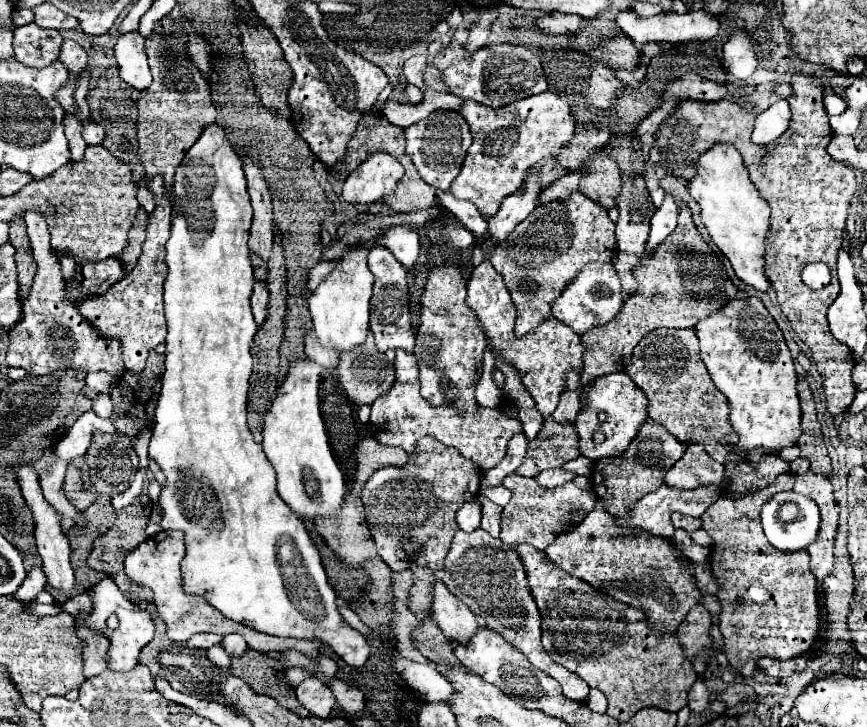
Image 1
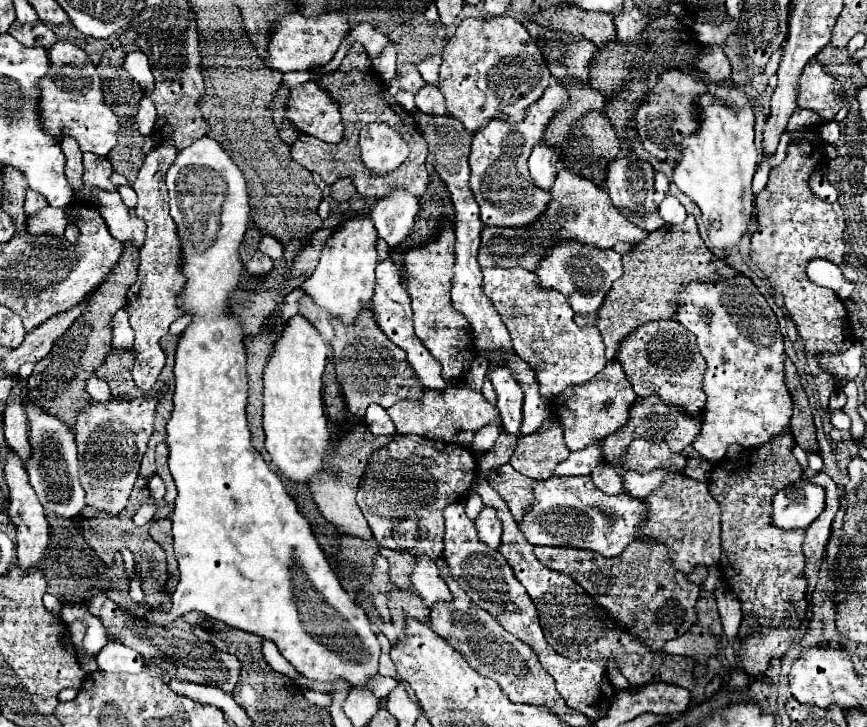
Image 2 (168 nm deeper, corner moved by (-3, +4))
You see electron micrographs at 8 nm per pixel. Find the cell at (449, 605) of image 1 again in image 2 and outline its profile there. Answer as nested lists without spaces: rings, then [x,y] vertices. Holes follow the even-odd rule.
[[[427,555],[417,557],[411,573],[411,585],[427,607],[439,601],[447,601],[447,603],[451,601],[451,593],[445,581],[439,577],[439,567]]]

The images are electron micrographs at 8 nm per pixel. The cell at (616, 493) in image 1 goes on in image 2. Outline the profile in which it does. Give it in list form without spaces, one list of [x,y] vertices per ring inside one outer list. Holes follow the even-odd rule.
[[[647,397],[647,399],[635,399],[635,405],[631,405],[631,417],[627,419],[627,425],[623,425],[623,429],[611,433],[611,437],[603,439],[603,457],[609,465],[615,465],[615,471],[621,475],[627,469],[619,467],[619,461],[627,449],[627,445],[637,439],[637,437],[645,437],[649,441],[665,441],[671,451],[679,453],[683,449],[687,449],[693,439],[697,437],[697,433],[701,431],[701,417],[685,417],[683,409],[679,409],[679,405],[667,405],[665,401],[659,401],[659,397]]]

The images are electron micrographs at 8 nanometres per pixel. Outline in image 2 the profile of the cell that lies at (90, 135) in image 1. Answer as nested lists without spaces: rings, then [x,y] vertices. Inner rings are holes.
[[[57,41],[51,49],[47,49],[47,55],[51,59],[51,69],[45,73],[43,81],[39,81],[41,97],[37,105],[41,129],[51,133],[55,141],[69,135],[77,141],[83,153],[89,151],[105,157],[117,145],[117,131],[121,123],[103,101],[101,79],[95,65],[83,49],[69,41]]]

